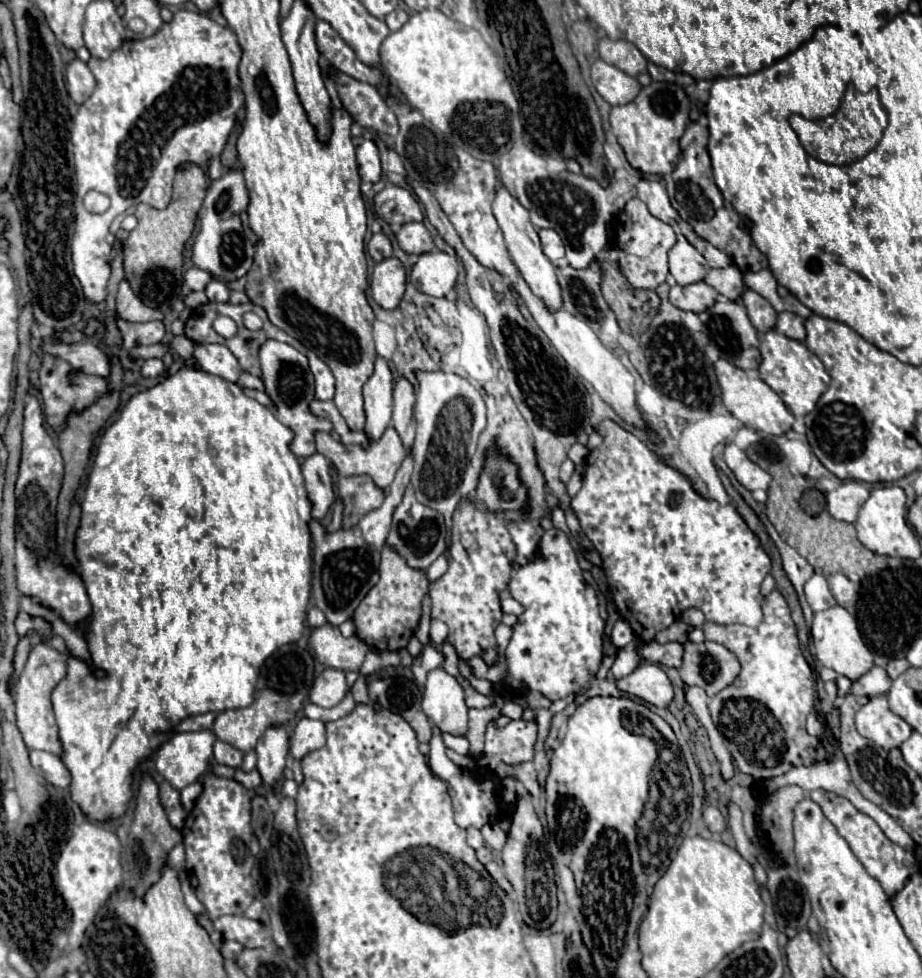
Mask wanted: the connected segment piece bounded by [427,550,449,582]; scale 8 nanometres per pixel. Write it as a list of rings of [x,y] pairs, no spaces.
[[[447,550],[429,566],[429,570],[427,570],[427,576],[429,576],[429,580],[431,582],[435,582],[439,576],[443,576],[445,572],[447,572],[447,566],[449,566],[449,562],[447,562]]]

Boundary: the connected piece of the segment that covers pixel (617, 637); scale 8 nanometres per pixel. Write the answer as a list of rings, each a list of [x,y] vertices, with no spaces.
[[[617,620],[615,626],[613,626],[613,632],[611,632],[611,642],[617,646],[617,648],[623,648],[625,644],[629,644],[633,640],[633,630],[631,626],[625,622],[625,620]]]

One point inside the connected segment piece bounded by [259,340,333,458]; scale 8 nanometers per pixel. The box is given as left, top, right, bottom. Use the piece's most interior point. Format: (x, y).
(288, 381)

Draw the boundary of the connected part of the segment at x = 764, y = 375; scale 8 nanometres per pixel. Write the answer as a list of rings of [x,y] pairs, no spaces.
[[[769,330],[761,336],[759,350],[763,356],[763,362],[759,366],[759,378],[783,398],[783,402],[793,412],[793,416],[797,418],[807,416],[815,408],[819,396],[827,390],[831,382],[821,360],[813,352],[809,352],[809,348],[803,342],[791,340],[775,330]]]

